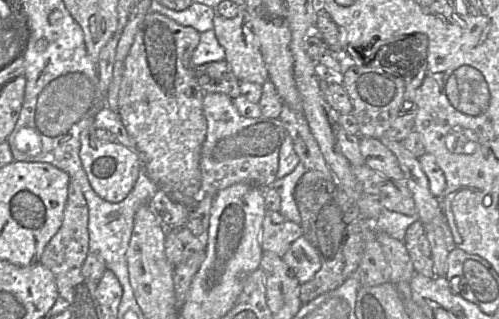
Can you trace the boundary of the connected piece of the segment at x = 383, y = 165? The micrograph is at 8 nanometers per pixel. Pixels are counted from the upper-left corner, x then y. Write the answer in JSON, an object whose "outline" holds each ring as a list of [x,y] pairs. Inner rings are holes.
{"outline":[[[361,137],[359,145],[367,167],[390,179],[404,181],[396,156],[380,140]]]}

